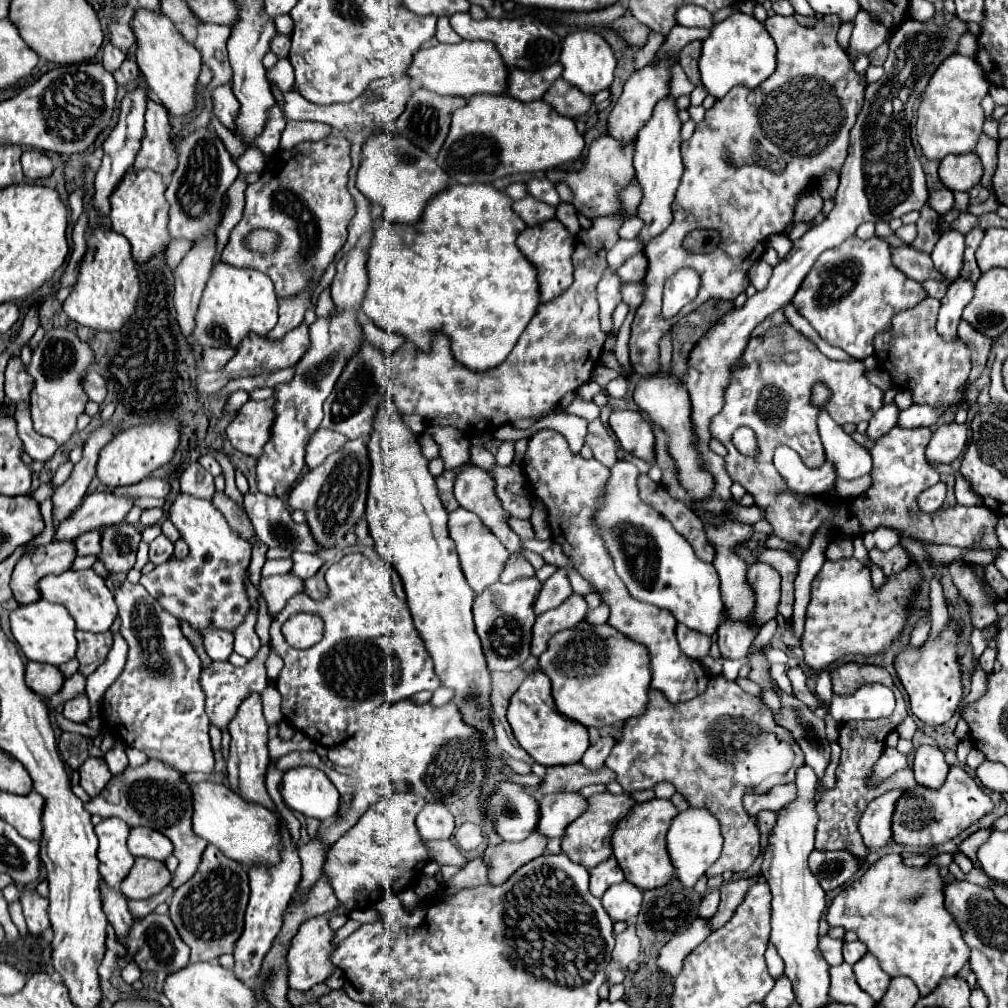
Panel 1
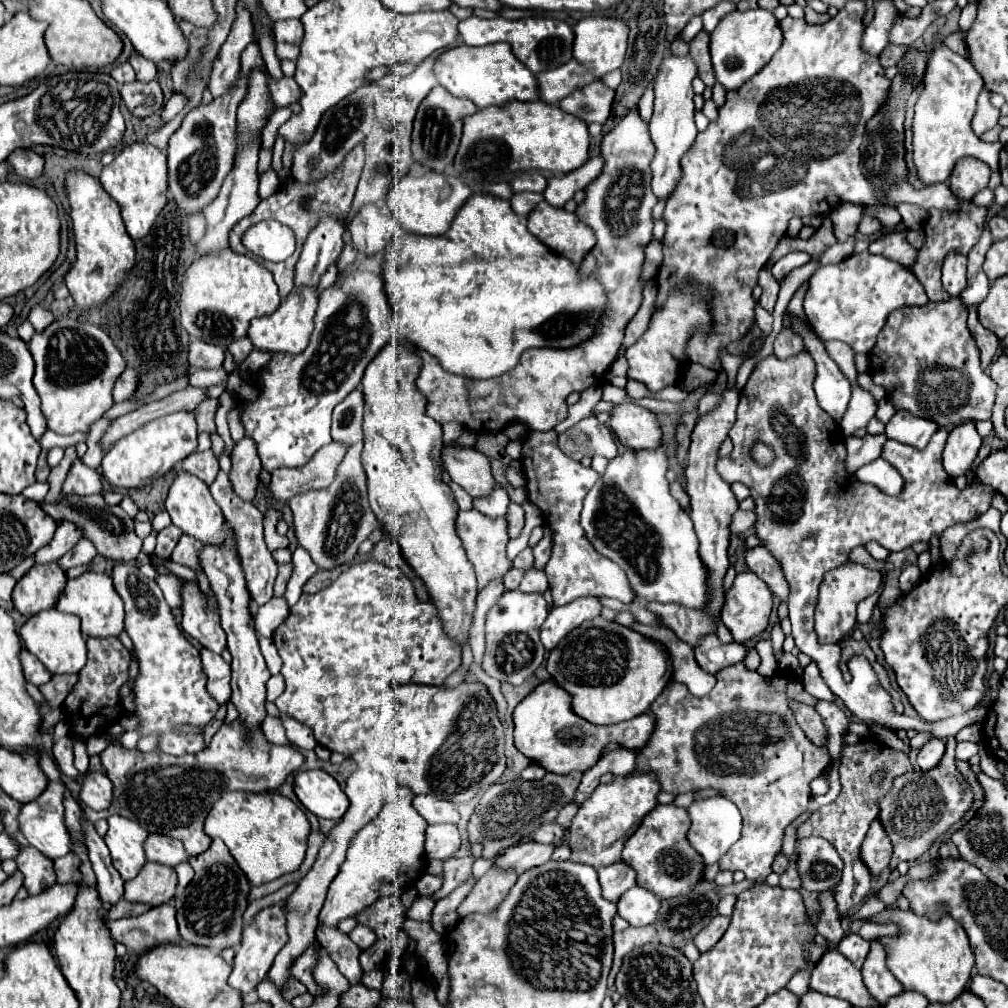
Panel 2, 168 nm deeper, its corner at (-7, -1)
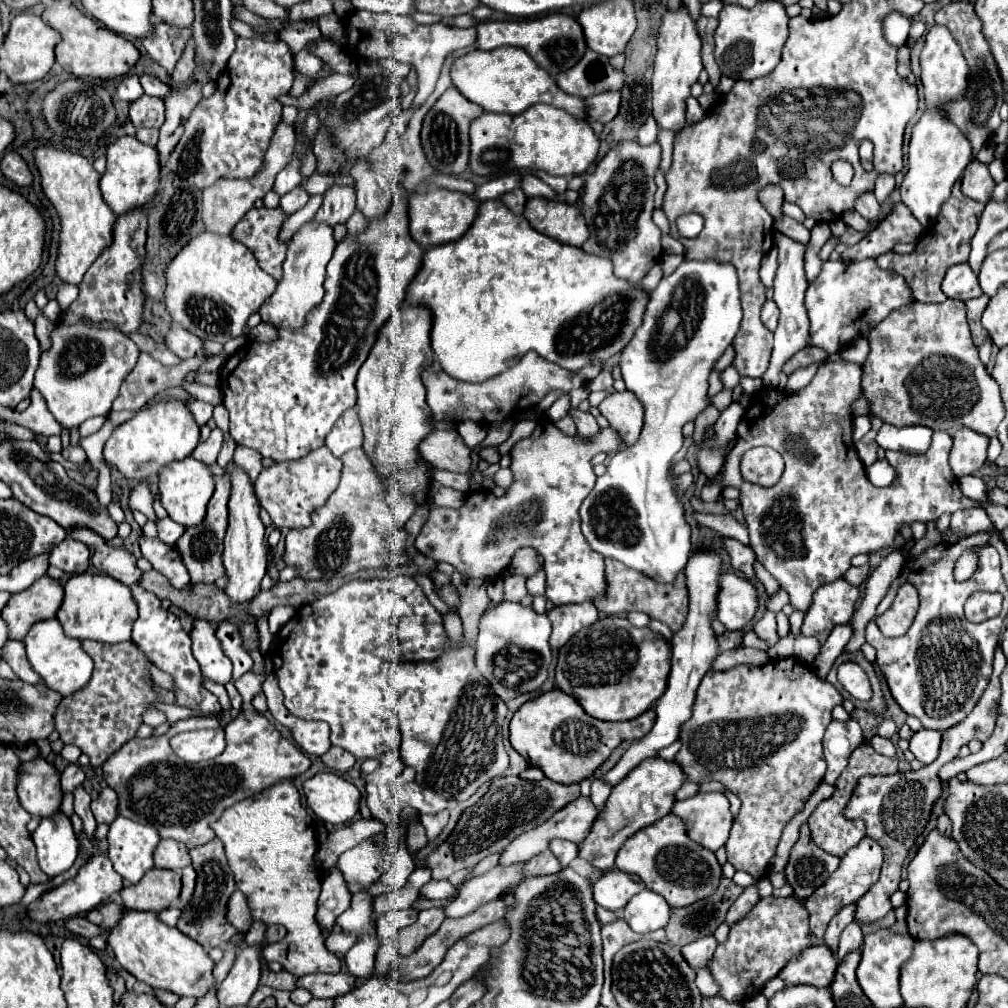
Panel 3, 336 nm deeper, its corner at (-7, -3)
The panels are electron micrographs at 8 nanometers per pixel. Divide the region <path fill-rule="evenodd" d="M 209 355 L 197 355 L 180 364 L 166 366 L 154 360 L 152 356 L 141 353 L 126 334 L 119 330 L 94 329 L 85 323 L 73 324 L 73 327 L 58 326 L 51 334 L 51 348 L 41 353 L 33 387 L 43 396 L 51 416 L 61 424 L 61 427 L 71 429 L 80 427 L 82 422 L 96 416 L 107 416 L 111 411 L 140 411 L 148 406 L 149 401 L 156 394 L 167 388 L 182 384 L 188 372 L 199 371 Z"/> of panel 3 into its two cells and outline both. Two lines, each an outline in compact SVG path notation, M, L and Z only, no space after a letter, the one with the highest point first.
M85 323L73 324L73 327L58 326L51 334L51 348L41 353L33 387L43 396L51 416L61 427L71 429L80 427L82 422L96 416L107 416L111 406L119 395L121 384L134 370L141 351L126 334L119 330L94 329Z
M140 353L134 370L131 370L128 377L124 379L124 383L121 384L119 395L112 403L111 411L140 411L143 407L148 406L149 401L156 394L182 384L188 372L199 371L199 368L209 357L209 355L197 355L193 358L187 358L187 360L181 360L178 365L166 366L158 360L154 360L150 355Z

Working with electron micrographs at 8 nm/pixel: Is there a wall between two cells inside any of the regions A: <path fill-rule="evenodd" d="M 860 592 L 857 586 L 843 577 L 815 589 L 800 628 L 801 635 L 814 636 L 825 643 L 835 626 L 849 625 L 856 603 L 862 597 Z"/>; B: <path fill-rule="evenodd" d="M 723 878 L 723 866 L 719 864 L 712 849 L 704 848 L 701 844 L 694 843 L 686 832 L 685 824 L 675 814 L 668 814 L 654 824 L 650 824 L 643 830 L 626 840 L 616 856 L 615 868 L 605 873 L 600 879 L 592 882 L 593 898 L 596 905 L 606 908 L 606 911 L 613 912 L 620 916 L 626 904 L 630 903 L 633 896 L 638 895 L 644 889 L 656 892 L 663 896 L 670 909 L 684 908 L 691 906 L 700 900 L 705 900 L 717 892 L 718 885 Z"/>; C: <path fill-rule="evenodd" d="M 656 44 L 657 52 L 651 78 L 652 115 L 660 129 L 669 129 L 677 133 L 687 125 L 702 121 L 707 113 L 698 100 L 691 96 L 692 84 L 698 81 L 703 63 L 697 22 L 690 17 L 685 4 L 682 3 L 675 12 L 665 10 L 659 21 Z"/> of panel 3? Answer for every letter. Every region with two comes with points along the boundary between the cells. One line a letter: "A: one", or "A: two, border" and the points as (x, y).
A: one
B: two, border (615, 867), (622, 871), (633, 873), (646, 888)
C: two, border (690, 94), (684, 101), (685, 122), (687, 124)

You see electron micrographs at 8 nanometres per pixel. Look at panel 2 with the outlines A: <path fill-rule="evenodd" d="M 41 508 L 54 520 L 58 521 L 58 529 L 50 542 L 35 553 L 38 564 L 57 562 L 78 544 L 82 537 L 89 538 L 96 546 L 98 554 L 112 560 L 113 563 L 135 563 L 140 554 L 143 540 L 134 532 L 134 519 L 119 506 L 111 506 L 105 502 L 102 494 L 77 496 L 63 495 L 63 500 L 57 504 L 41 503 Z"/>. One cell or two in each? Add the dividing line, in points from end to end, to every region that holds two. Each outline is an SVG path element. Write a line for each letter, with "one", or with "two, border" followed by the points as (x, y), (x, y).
A: two, border (58, 522), (61, 520), (71, 521), (82, 531), (84, 536)

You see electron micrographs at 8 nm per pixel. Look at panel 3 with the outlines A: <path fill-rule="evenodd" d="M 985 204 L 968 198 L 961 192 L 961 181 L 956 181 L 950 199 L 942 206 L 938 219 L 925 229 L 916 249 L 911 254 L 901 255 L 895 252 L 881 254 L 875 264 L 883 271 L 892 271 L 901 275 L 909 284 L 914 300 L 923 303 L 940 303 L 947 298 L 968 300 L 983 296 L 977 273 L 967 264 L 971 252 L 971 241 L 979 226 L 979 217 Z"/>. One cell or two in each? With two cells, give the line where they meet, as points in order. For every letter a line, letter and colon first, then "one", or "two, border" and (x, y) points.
A: two, border (966, 263), (953, 264), (942, 277), (940, 288), (947, 297)

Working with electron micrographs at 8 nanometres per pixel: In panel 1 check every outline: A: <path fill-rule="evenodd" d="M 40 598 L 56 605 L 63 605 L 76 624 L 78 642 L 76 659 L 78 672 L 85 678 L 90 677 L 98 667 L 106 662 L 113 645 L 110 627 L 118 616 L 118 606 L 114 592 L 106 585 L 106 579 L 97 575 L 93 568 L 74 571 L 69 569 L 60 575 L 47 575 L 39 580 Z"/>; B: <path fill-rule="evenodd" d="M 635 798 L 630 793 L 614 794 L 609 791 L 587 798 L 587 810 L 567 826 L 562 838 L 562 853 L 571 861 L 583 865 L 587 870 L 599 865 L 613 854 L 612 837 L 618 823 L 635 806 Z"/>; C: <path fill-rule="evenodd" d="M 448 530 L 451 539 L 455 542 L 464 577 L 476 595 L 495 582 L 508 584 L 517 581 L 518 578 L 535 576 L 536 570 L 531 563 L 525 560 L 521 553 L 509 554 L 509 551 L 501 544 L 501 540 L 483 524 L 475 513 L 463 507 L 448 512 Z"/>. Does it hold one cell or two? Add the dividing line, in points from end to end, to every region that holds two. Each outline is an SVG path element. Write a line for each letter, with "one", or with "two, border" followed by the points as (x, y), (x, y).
A: two, border (76, 630), (89, 632), (109, 631)
B: one
C: two, border (510, 554), (501, 571), (500, 581)

